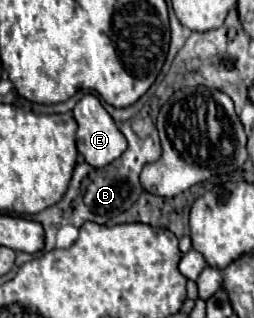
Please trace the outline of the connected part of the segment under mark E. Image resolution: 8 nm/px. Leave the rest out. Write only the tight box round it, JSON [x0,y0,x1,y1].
[73,94,127,168]

